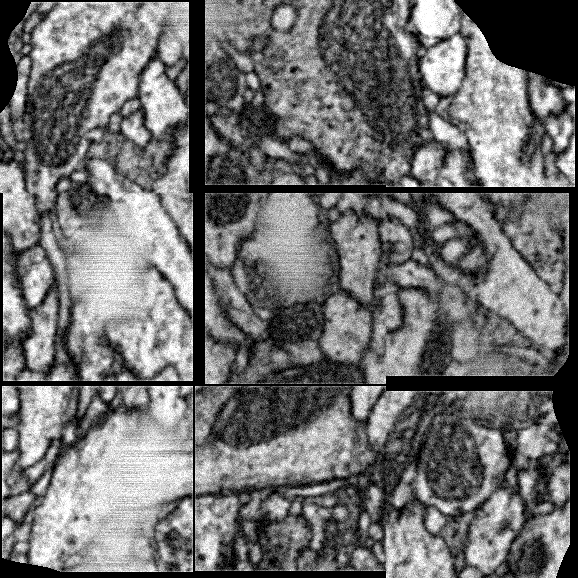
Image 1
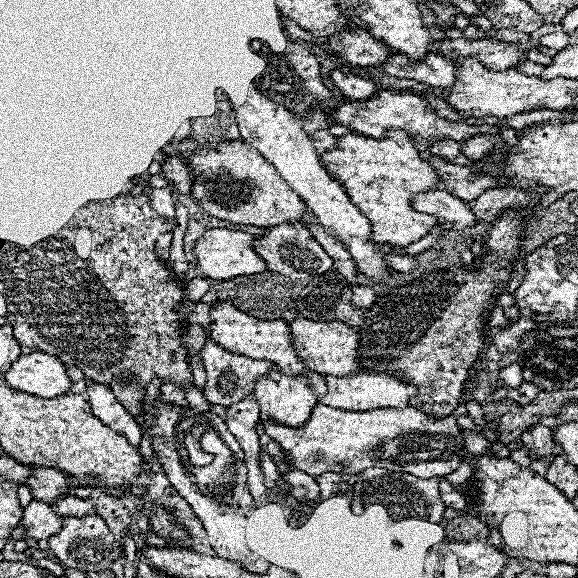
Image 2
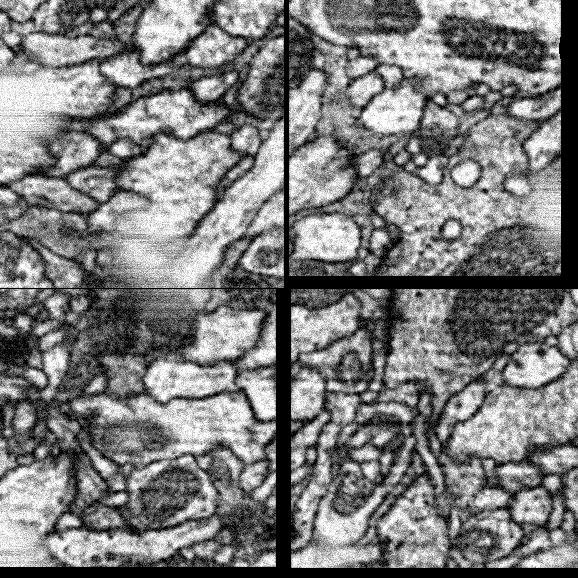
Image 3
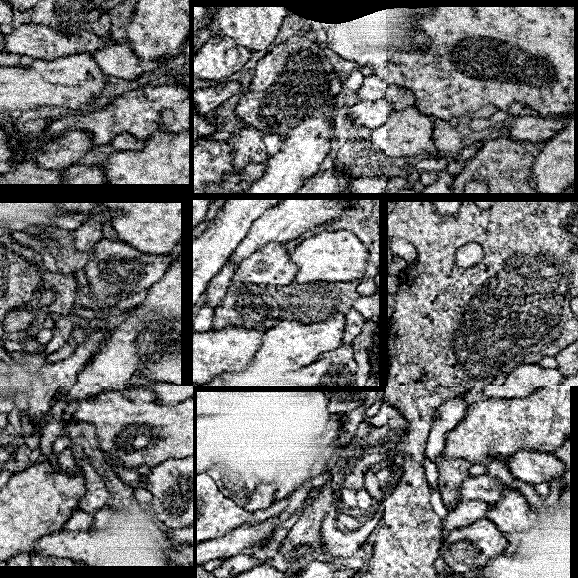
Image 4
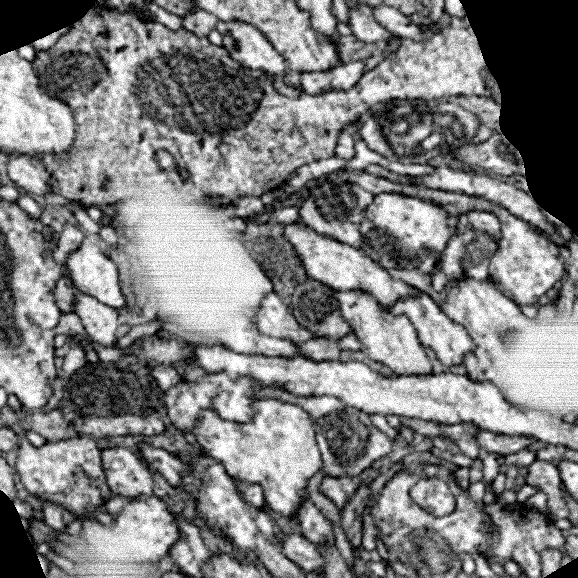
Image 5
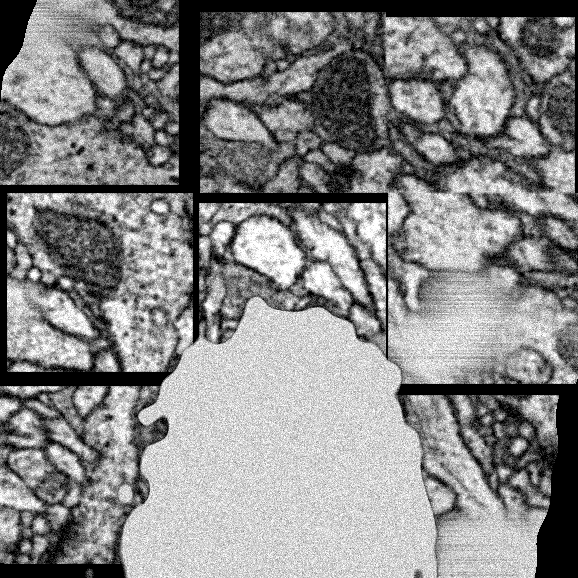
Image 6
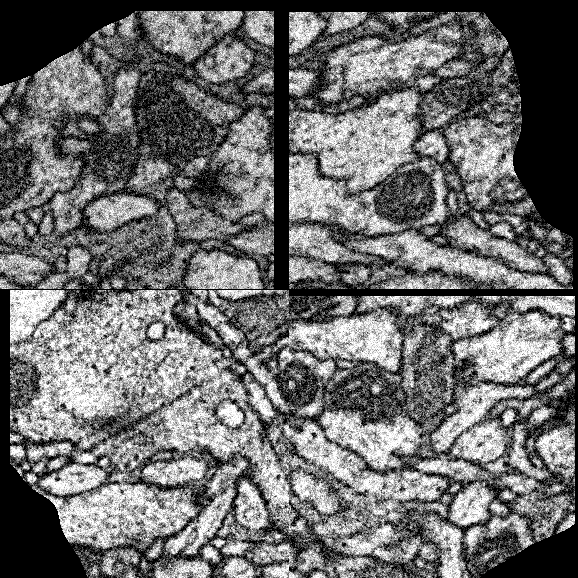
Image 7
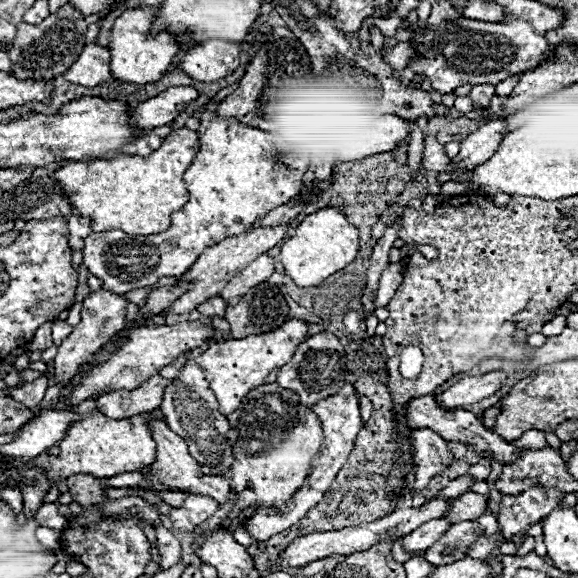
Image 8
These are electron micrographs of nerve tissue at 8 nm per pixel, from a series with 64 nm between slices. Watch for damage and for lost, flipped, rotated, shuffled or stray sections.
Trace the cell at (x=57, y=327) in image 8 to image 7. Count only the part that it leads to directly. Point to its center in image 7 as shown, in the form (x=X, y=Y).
(x=505, y=231)

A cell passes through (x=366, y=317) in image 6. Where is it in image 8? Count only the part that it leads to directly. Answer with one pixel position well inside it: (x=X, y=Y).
(x=214, y=307)

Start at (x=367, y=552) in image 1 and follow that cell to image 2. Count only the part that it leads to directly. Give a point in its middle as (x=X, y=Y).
(x=537, y=440)

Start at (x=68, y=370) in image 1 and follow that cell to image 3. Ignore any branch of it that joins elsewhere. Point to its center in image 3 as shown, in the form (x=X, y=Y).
(x=80, y=91)

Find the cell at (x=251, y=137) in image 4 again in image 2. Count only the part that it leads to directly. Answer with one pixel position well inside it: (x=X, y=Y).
(x=322, y=141)

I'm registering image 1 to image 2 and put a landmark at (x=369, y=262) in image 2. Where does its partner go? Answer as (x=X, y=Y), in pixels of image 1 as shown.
(x=250, y=356)

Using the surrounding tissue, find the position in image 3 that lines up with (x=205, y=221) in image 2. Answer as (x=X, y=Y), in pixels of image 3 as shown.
(x=354, y=207)

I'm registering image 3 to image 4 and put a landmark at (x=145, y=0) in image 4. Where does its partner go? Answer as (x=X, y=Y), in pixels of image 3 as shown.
(x=143, y=7)

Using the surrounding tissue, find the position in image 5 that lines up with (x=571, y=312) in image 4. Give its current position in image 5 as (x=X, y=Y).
(x=157, y=42)

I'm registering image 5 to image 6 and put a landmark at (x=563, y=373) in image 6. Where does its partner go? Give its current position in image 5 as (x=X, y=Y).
(x=448, y=527)

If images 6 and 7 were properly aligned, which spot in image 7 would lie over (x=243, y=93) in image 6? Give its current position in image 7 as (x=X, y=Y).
(x=90, y=188)

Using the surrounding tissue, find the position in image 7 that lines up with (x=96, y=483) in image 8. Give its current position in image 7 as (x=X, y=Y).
(x=548, y=369)

